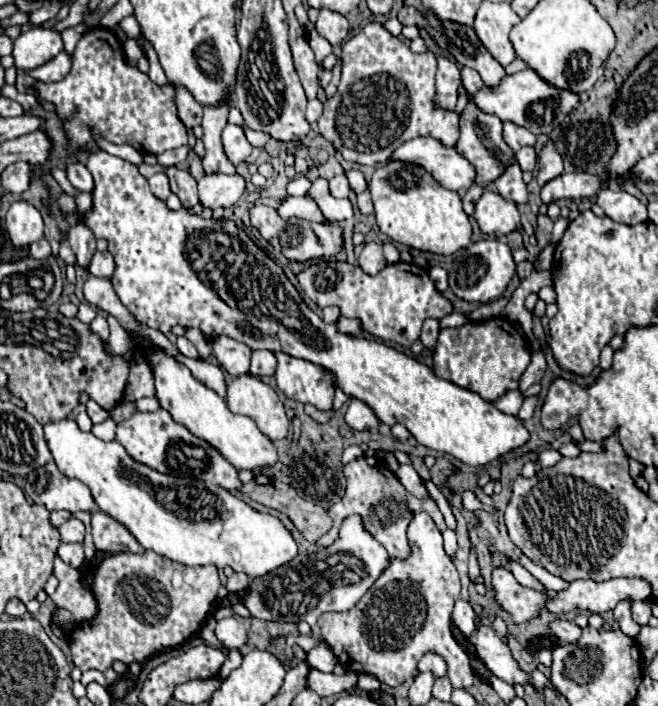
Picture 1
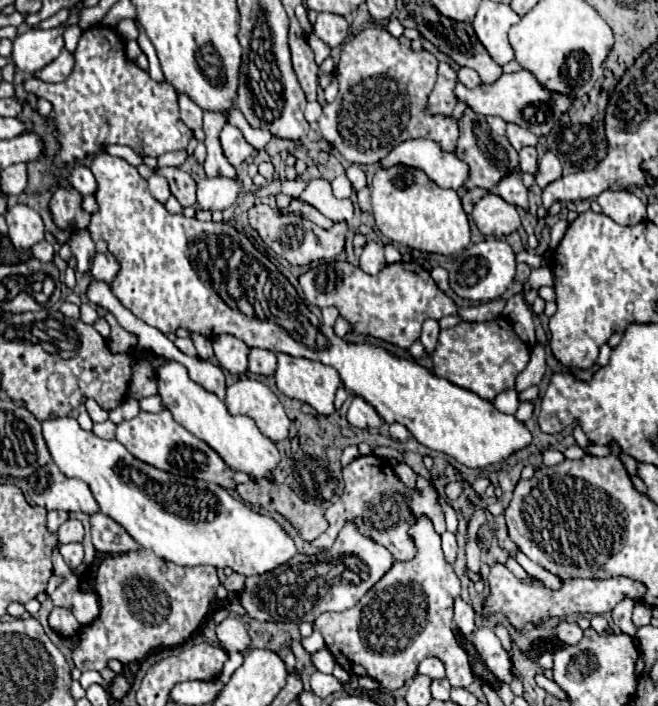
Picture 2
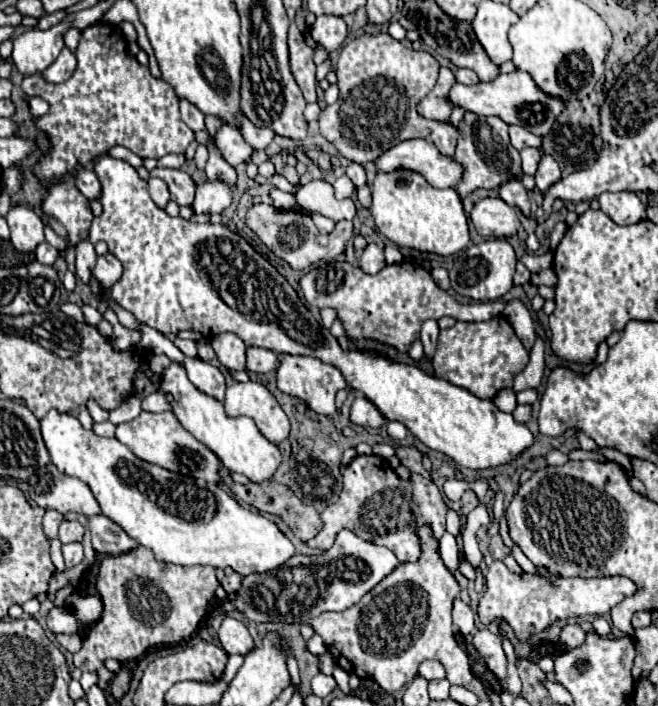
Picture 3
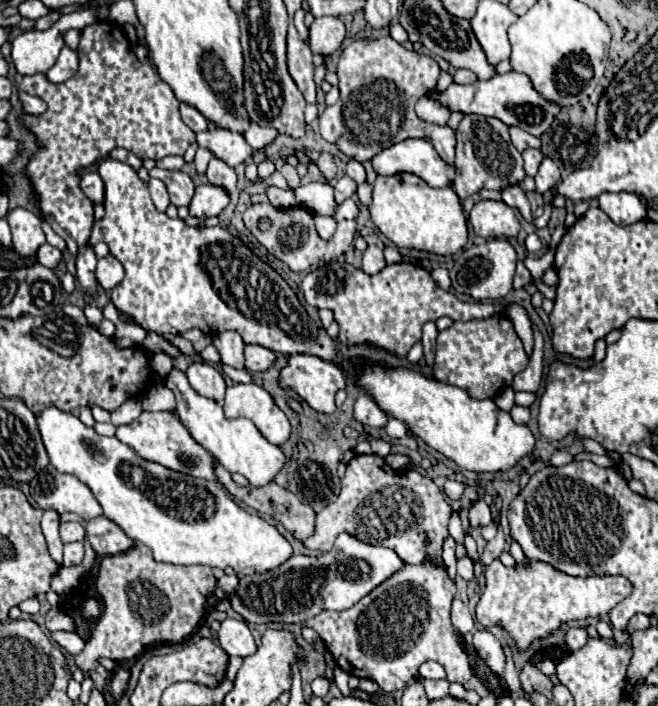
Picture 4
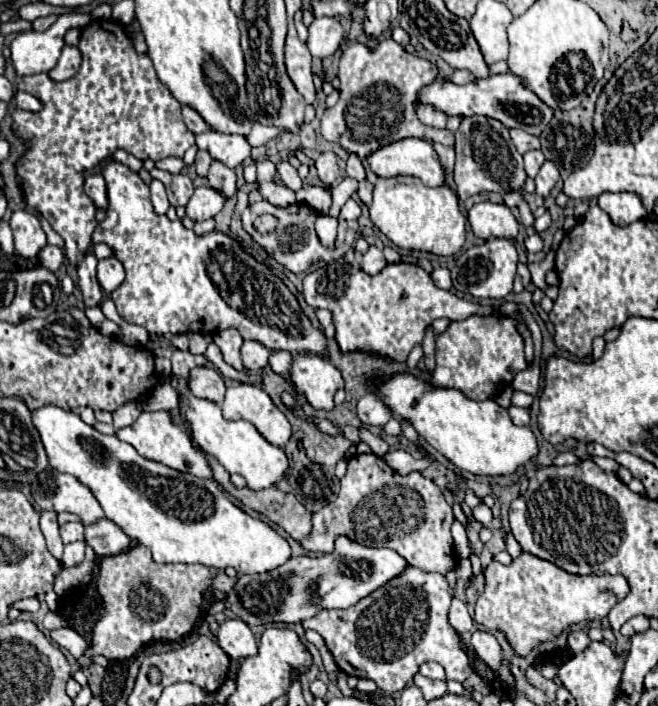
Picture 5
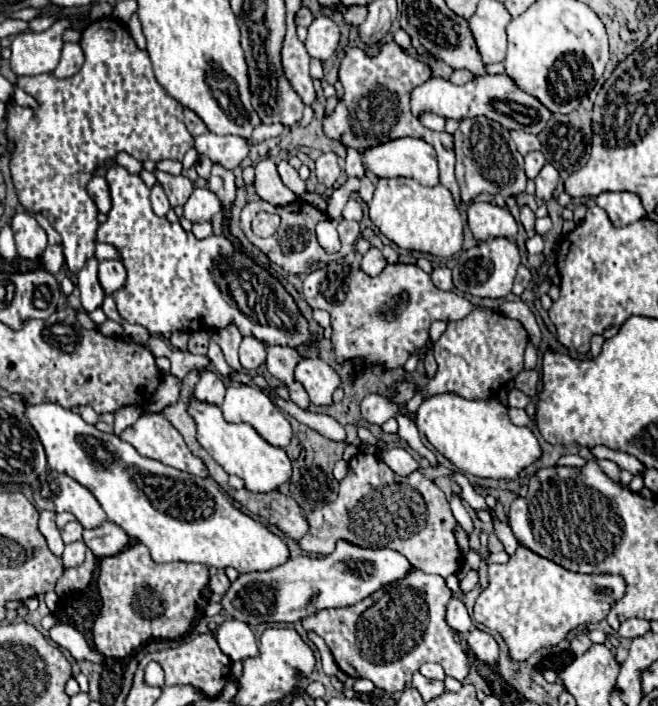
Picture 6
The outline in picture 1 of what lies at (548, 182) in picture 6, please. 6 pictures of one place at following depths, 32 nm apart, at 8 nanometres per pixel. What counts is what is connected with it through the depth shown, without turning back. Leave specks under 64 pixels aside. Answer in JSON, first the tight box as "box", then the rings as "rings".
{"box":[538,138,564,184],"rings":[[[548,138],[546,144],[542,146],[540,150],[540,156],[538,156],[538,184],[546,184],[548,180],[560,176],[564,172],[564,166],[562,166],[562,156],[556,152],[556,146],[554,146],[554,140]]]}

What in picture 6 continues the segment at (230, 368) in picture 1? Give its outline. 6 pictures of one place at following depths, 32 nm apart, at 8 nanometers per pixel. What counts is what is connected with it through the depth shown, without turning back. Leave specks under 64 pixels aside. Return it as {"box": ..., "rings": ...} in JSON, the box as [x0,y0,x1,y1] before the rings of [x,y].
{"box":[218,326,242,370],"rings":[[[226,326],[226,328],[222,328],[220,332],[218,332],[218,346],[222,348],[222,352],[224,352],[224,358],[226,358],[226,362],[234,368],[234,370],[242,370],[242,364],[240,364],[240,358],[238,358],[238,348],[240,348],[240,340],[242,340],[242,336],[240,336],[240,332],[238,332],[238,328],[236,326]]]}

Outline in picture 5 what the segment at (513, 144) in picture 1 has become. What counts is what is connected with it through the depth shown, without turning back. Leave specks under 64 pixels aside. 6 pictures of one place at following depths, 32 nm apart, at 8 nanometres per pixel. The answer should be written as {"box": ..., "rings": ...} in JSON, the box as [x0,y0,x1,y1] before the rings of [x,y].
{"box":[510,128,540,154],"rings":[[[518,128],[510,130],[510,138],[512,138],[512,142],[514,142],[514,146],[520,154],[524,154],[528,150],[534,150],[534,148],[540,148],[540,140],[536,136],[532,136],[524,130],[518,130]]]}

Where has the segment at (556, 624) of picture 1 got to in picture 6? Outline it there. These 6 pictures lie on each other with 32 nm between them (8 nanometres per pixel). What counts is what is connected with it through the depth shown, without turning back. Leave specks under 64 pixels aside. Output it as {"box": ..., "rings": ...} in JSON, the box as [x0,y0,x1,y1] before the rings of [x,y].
{"box":[570,632,592,656],"rings":[[[584,632],[574,634],[574,636],[570,638],[570,648],[572,648],[572,653],[575,656],[584,654],[590,646],[592,646],[592,642],[590,642],[590,638],[588,638]]]}

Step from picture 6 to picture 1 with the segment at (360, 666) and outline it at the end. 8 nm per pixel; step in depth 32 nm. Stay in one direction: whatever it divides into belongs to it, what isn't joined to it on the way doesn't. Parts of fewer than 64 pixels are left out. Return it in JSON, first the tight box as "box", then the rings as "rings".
{"box":[318,512,474,690],"rings":[[[416,512],[416,516],[412,516],[412,524],[408,526],[408,544],[410,544],[410,548],[412,548],[410,556],[404,558],[404,560],[400,560],[400,558],[390,558],[388,568],[384,568],[384,572],[380,574],[380,578],[372,584],[372,588],[360,598],[360,602],[358,602],[356,606],[352,606],[352,608],[346,610],[346,612],[324,612],[324,614],[320,614],[320,618],[318,618],[320,634],[322,634],[322,638],[328,642],[328,646],[332,648],[332,652],[336,654],[338,662],[342,664],[342,668],[354,670],[354,672],[358,672],[358,674],[362,674],[362,672],[374,674],[380,682],[384,682],[384,684],[388,684],[388,686],[400,686],[404,680],[412,678],[412,676],[416,674],[416,664],[418,664],[418,660],[420,660],[426,652],[436,652],[436,654],[444,656],[444,660],[446,660],[446,664],[448,664],[448,678],[450,678],[452,686],[454,686],[454,688],[464,688],[464,690],[466,690],[466,688],[470,688],[470,686],[474,684],[474,672],[472,672],[468,654],[458,646],[458,642],[452,638],[452,632],[450,632],[450,616],[452,616],[452,608],[454,608],[454,602],[456,602],[456,598],[458,598],[458,594],[460,594],[460,578],[458,578],[458,570],[456,570],[452,558],[450,558],[450,556],[446,554],[446,550],[444,550],[444,538],[442,538],[442,532],[436,528],[436,522],[434,522],[426,512]]]}

